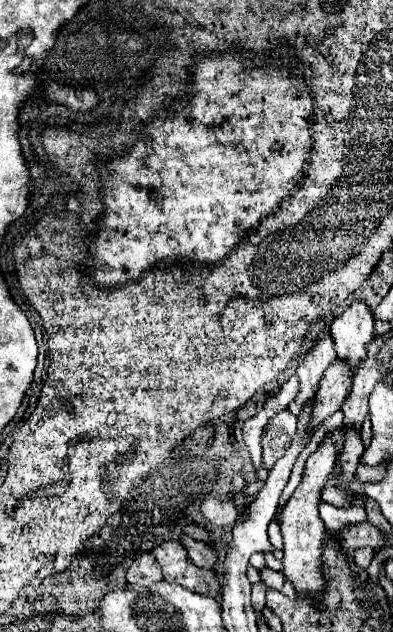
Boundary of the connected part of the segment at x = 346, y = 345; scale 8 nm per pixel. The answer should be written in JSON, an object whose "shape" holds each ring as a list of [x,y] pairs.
{"shape":[[[354,300],[340,316],[330,324],[336,352],[352,368],[366,356],[366,344],[374,336],[374,316],[368,304]]]}

